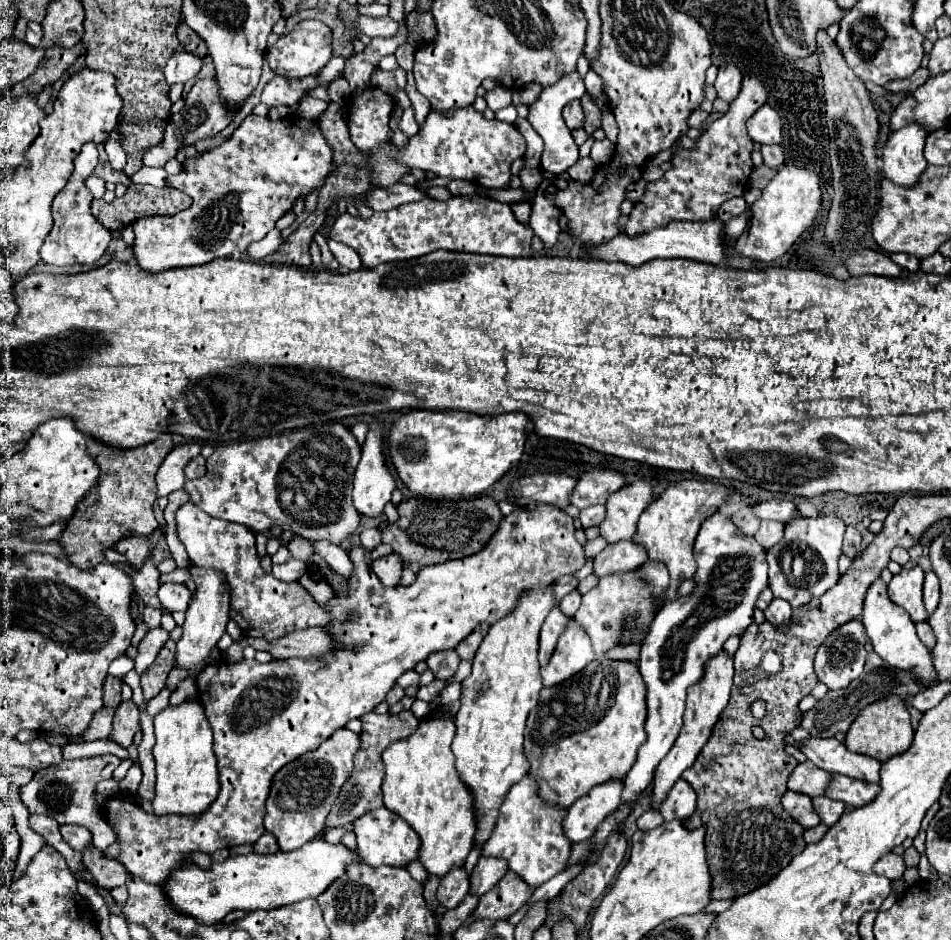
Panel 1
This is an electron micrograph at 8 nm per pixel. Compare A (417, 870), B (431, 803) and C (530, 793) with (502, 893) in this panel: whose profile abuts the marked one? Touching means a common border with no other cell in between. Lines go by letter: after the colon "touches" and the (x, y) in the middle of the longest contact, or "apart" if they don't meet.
A: apart
B: apart
C: touches (522, 879)

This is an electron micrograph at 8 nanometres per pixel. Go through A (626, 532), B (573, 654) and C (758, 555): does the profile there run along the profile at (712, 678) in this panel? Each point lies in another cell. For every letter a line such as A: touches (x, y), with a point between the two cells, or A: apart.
A: apart
B: apart
C: touches (683, 713)

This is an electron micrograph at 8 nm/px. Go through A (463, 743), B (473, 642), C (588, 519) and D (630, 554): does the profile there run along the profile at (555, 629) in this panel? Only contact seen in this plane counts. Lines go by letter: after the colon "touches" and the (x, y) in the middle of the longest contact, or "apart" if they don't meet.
A: touches (538, 638)
B: apart
C: apart
D: apart

